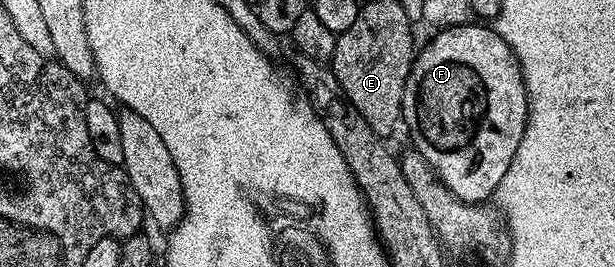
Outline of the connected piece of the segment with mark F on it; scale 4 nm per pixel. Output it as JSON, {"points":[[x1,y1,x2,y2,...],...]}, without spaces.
{"points":[[474,22,436,30,435,36,418,48,405,81,401,123,411,134,410,146,429,161,440,181,461,201,483,205,501,185,501,177,505,177,521,137,525,137,527,90,510,45,490,26]]}

